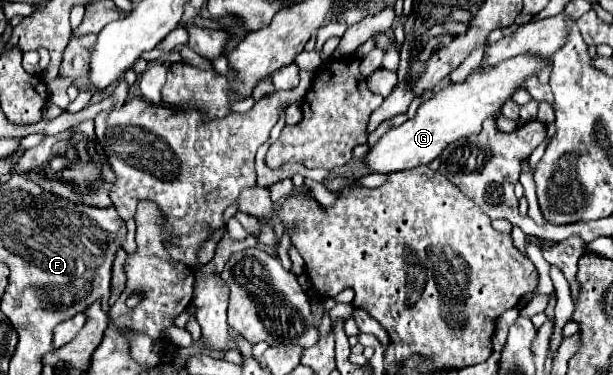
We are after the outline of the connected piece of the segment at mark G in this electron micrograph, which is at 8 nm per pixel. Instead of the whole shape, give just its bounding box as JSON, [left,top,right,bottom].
[361,55,547,175]

